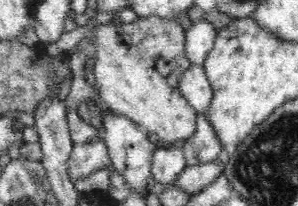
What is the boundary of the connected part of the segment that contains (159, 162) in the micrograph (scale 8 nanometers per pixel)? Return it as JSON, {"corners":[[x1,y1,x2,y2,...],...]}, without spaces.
{"corners":[[156,148,150,168,151,180,165,186,174,185,178,174,186,167,186,157,182,148]]}

